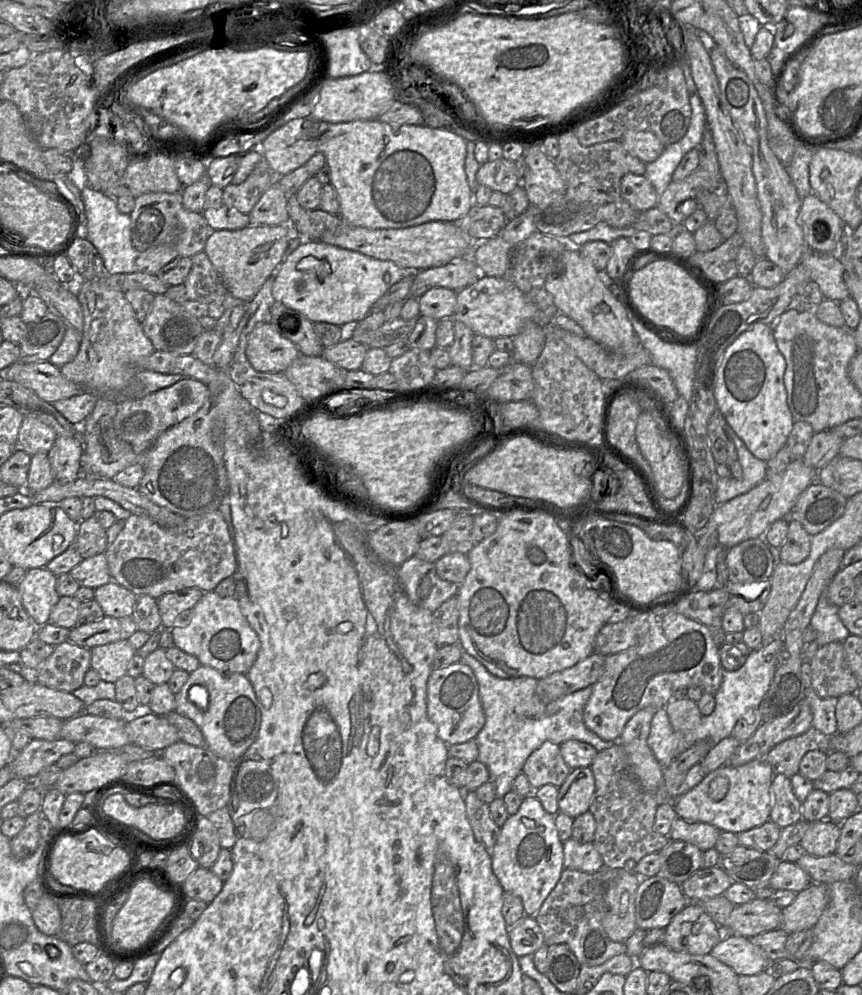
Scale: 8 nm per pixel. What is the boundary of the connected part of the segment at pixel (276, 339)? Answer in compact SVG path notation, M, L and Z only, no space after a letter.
M269 322L257 325L248 336L246 357L258 372L284 372L299 355L296 346Z

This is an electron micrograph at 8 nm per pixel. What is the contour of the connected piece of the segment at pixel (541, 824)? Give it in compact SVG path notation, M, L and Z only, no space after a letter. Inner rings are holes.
M535 795L525 797L518 811L510 815L500 828L499 837L491 850L493 873L506 893L521 899L525 916L536 917L564 870L563 842L554 817L545 811Z

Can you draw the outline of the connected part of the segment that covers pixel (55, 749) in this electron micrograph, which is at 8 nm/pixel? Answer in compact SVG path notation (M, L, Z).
M33 738L11 758L13 777L28 778L38 775L45 767L55 764L61 756L73 753L74 748L74 742L63 738L53 741Z

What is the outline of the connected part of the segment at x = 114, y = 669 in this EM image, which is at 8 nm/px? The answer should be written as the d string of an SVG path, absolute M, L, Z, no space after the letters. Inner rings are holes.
M128 639L95 646L91 651L91 668L106 682L115 683L127 674L136 649Z

